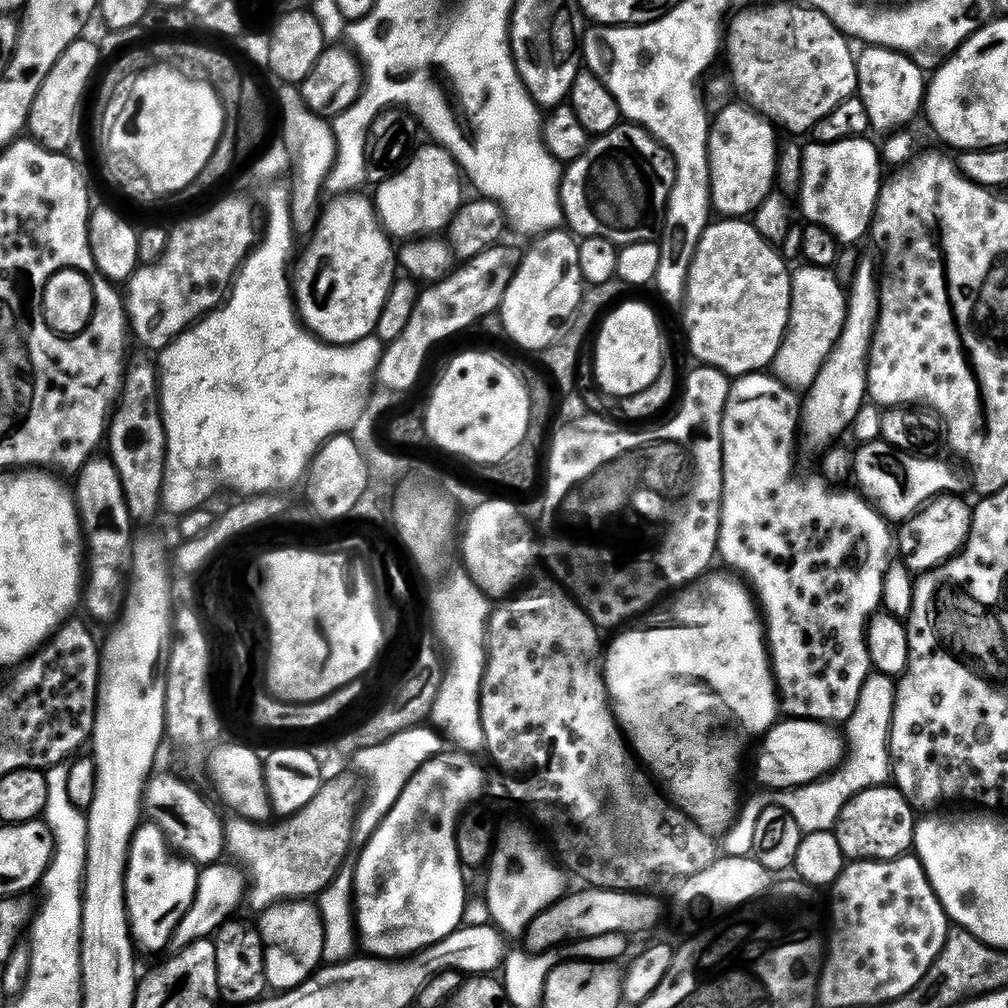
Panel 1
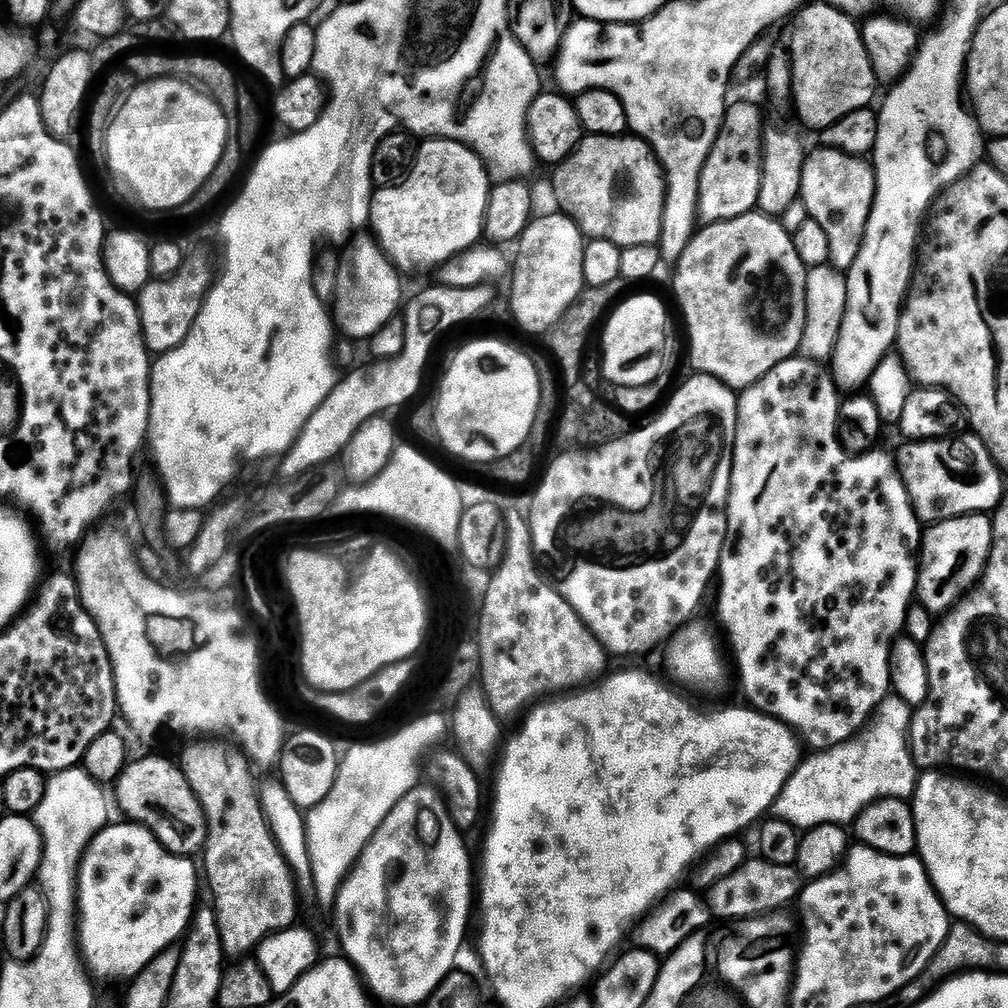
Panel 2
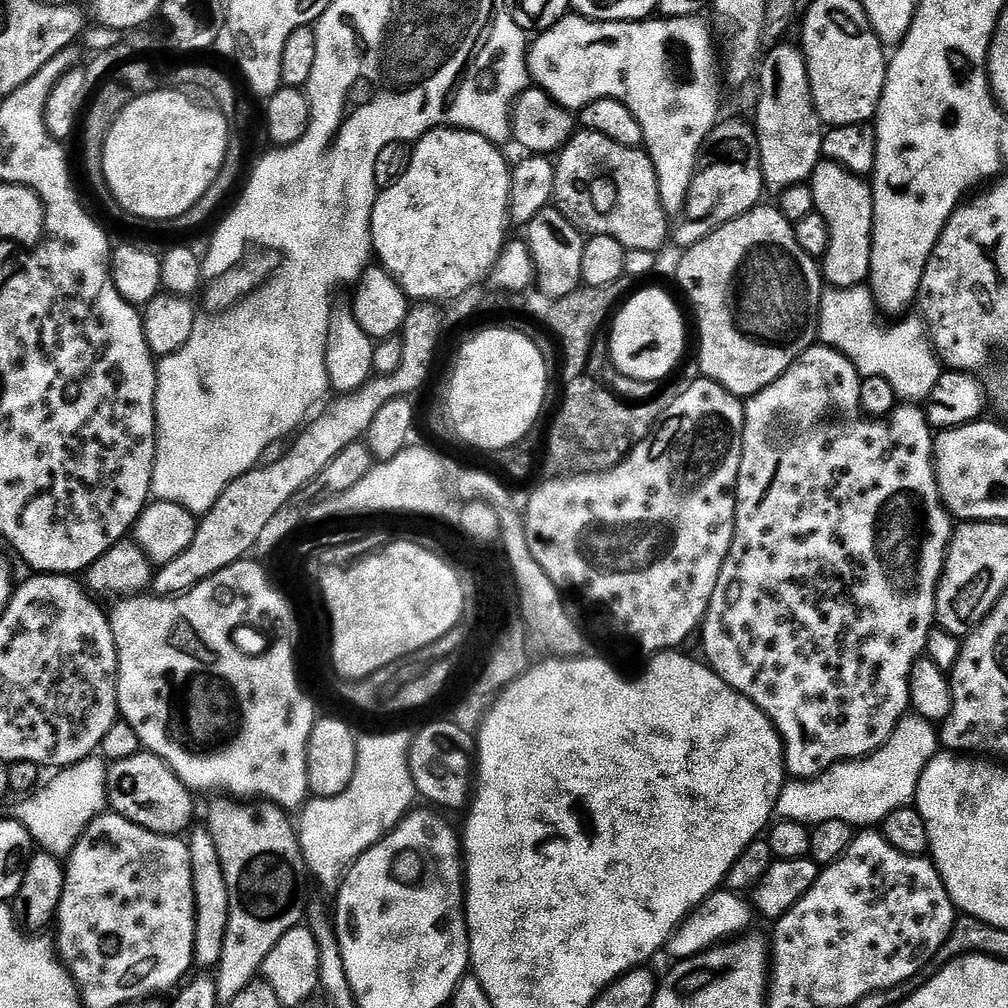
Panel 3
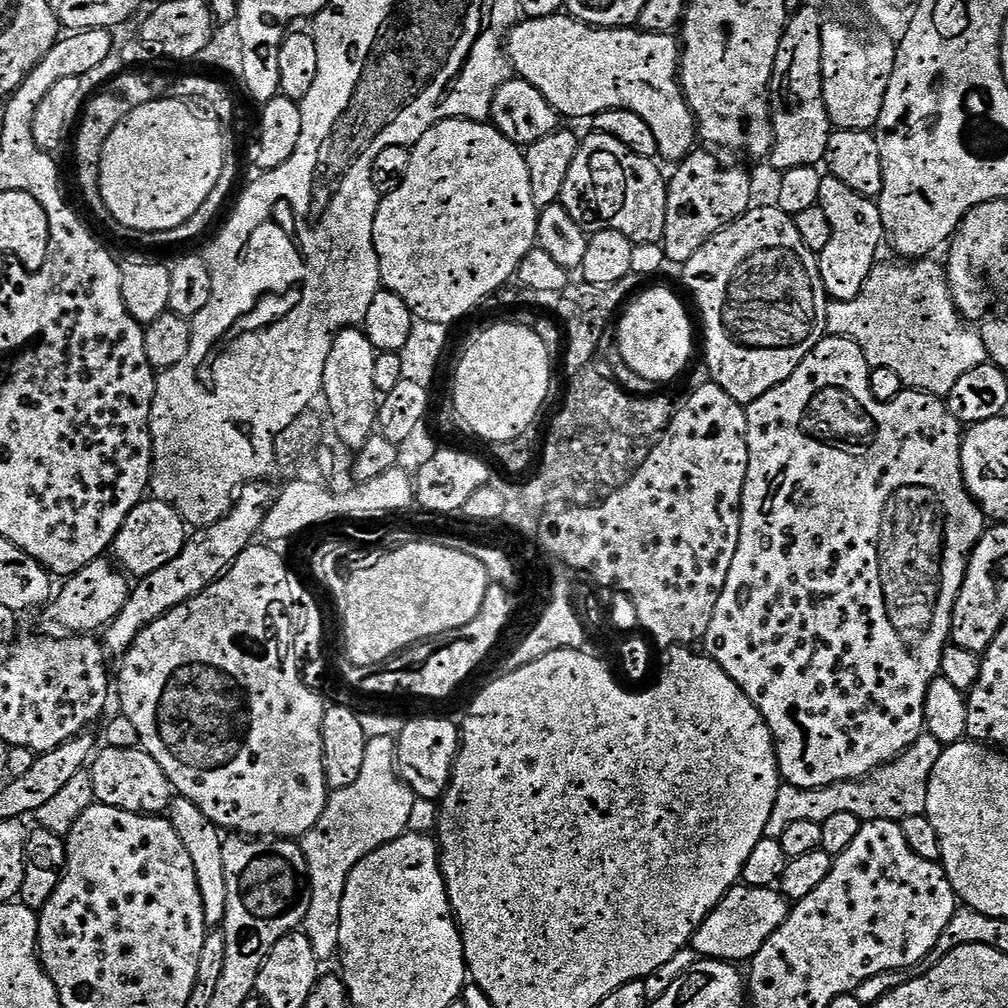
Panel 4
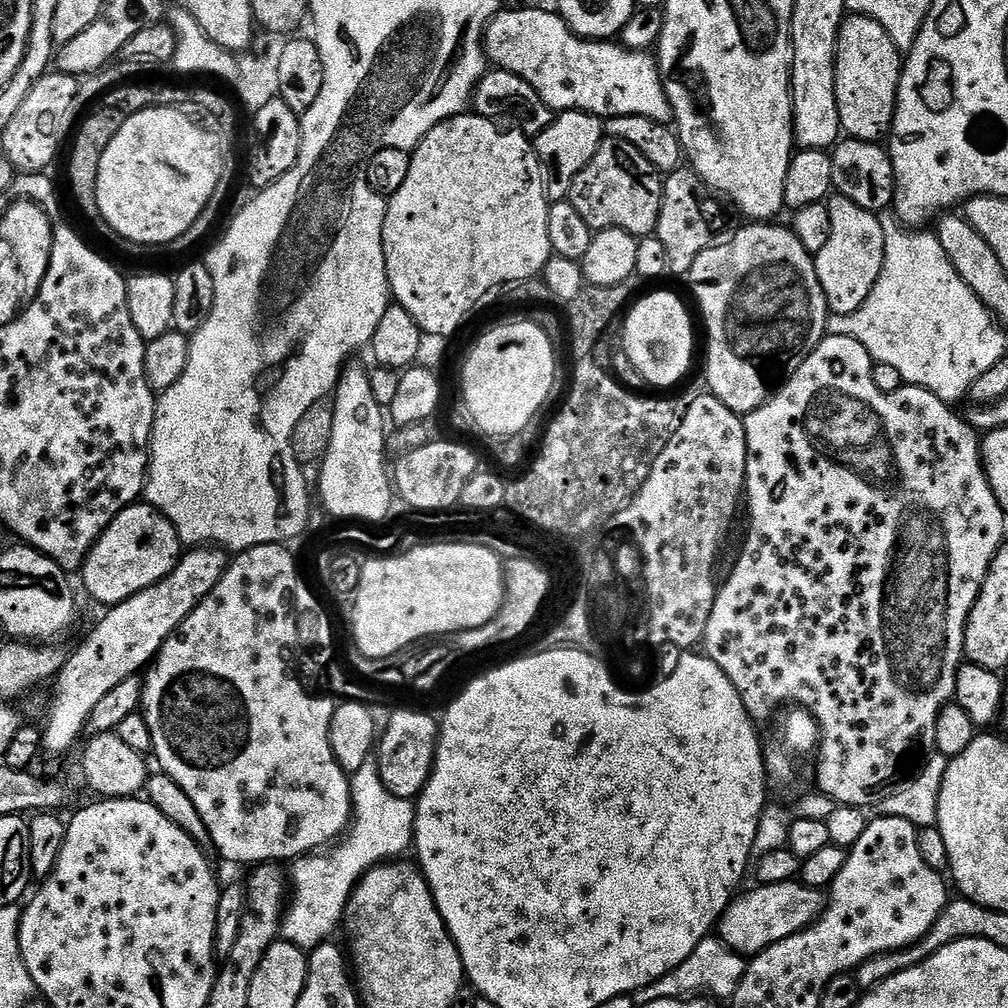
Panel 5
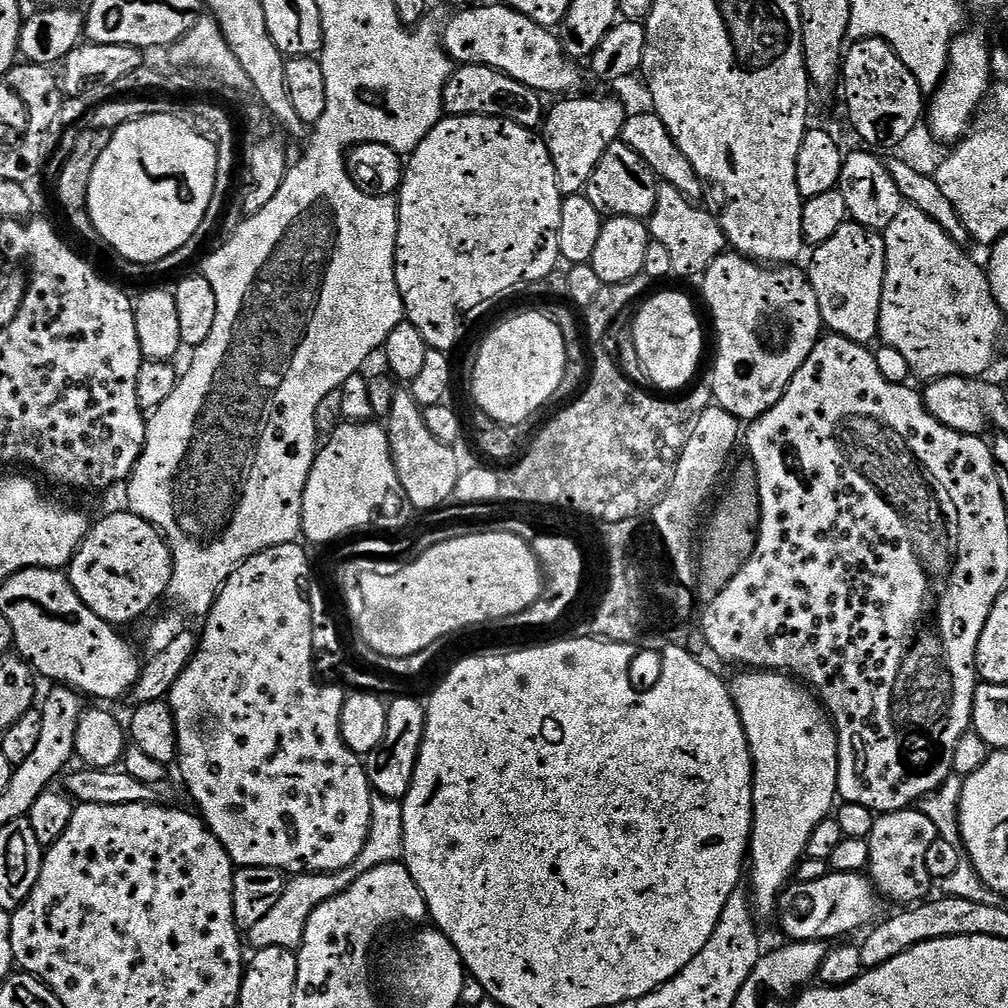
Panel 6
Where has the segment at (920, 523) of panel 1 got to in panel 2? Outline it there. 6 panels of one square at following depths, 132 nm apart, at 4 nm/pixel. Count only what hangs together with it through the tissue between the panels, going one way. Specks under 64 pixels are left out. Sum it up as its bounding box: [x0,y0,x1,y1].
[915,514,992,614]

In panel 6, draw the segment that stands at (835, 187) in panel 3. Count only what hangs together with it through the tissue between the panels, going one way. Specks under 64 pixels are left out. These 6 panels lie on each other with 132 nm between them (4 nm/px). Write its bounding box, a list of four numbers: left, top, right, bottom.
[806,222,886,346]

